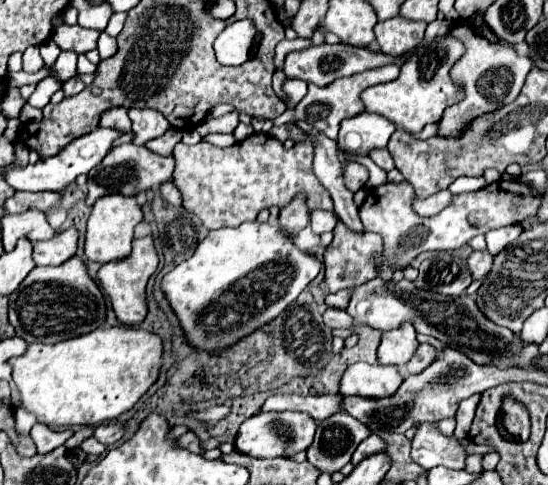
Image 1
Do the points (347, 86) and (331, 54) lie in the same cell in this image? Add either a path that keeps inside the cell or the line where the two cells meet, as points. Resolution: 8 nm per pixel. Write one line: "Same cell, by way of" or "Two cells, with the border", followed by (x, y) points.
Two cells, with the border (308, 83), (324, 87), (341, 77), (348, 77), (357, 73), (363, 73), (363, 71), (375, 70), (379, 67), (394, 64), (400, 66)

